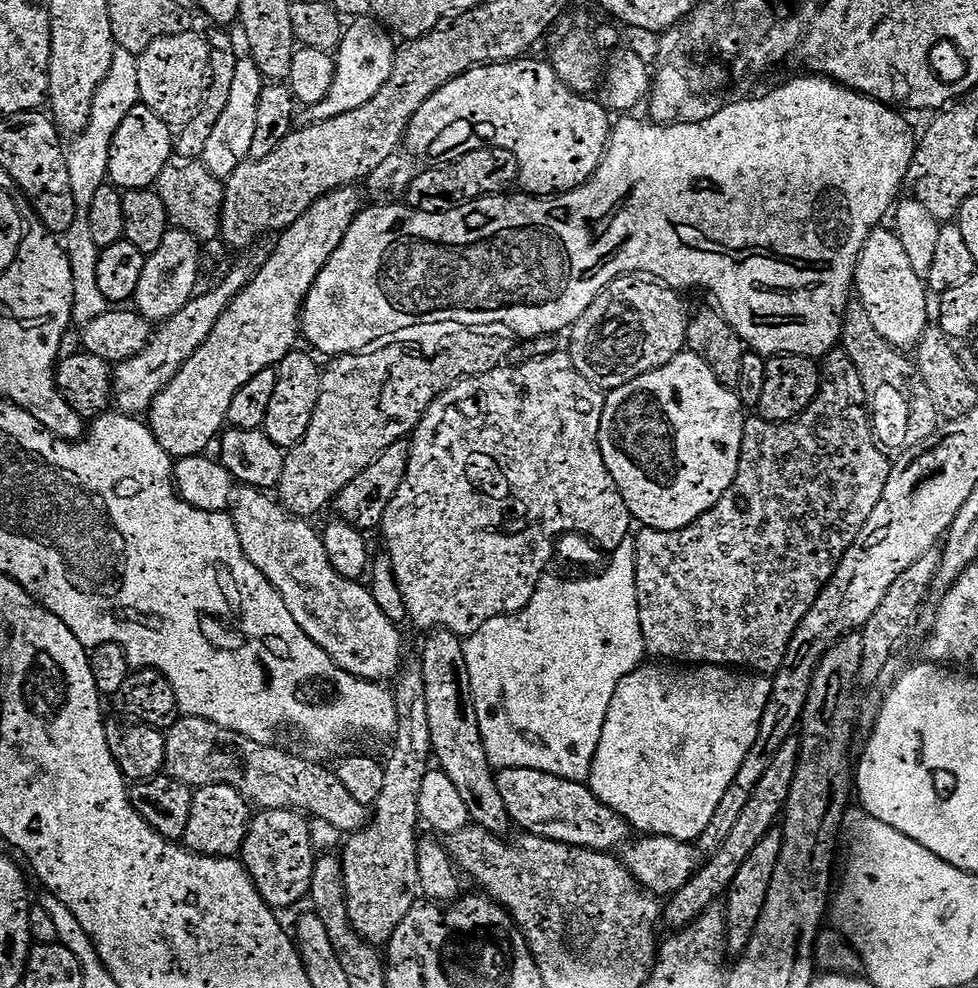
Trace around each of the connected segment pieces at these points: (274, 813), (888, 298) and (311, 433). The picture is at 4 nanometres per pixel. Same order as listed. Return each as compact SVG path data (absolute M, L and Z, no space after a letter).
M278 808L261 811L248 829L248 837L244 840L242 849L242 863L251 873L264 901L274 910L292 908L303 896L305 899L311 893L312 875L316 870L318 852L312 849L312 828L307 822L309 823L301 813L295 810Z
M877 226L868 234L868 240L860 251L860 260L856 263L856 279L854 281L855 295L865 304L870 322L882 338L892 344L897 350L915 349L923 338L923 334L930 327L928 320L928 296L929 289L925 281L916 273L914 259L907 252L907 245L891 227Z
M434 322L433 324L423 324L422 326L410 326L406 330L398 330L396 334L388 337L379 346L369 347L362 352L351 352L349 356L338 356L331 361L332 364L323 373L320 382L320 397L318 398L318 406L314 410L314 418L310 422L310 430L306 434L306 438L301 444L297 444L295 448L287 453L284 460L284 470L282 478L278 485L278 499L289 512L301 518L313 518L324 507L331 505L339 496L340 492L350 482L354 482L354 478L358 478L358 474L362 474L362 470L366 470L375 460L379 460L381 454L390 446L394 446L399 440L411 437L416 431L416 427L420 425L428 408L434 401L441 396L447 388L458 383L460 380L467 380L470 376L481 376L487 372L494 371L495 368L501 367L505 363L504 360L512 352L512 347L518 343L517 337L509 332L507 328L501 326L489 326L487 328L479 328L478 326L466 326L458 322Z

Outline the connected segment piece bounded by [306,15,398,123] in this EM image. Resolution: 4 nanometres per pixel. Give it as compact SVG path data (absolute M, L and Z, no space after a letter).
M369 15L355 17L343 31L336 50L334 85L326 90L326 98L309 108L307 121L326 121L370 102L391 79L397 51L391 31L381 21Z

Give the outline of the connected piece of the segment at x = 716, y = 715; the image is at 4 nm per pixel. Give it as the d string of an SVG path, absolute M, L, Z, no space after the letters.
M652 662L647 666L641 666L622 678L618 690L612 699L612 705L606 718L606 726L602 732L600 745L596 751L596 761L592 764L592 775L590 777L590 787L599 800L610 810L625 820L633 829L636 828L640 834L649 836L665 836L675 840L686 840L696 842L696 839L707 833L710 826L710 818L714 818L714 810L718 810L718 802L722 802L722 794L734 782L746 754L754 746L754 742L760 733L760 723L764 717L764 711L768 705L768 700L772 696L772 680L764 674L753 674L748 670L733 670L722 668L719 664L702 664L699 666L665 666L660 662Z

